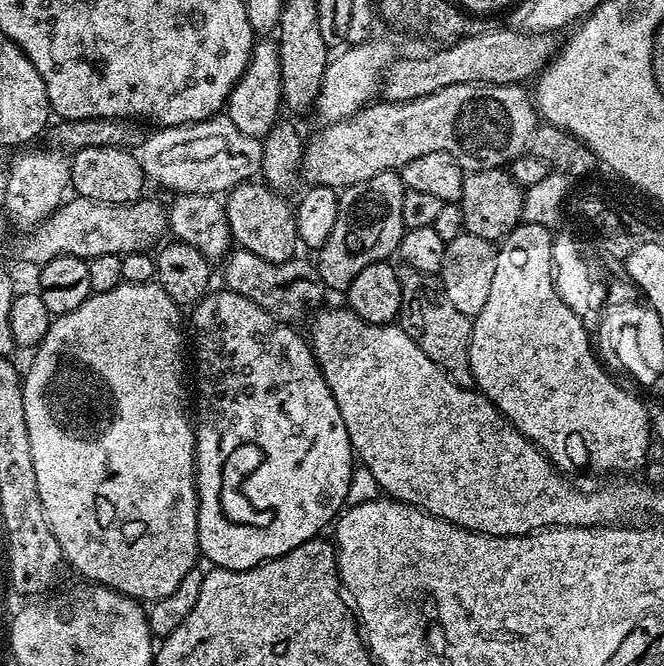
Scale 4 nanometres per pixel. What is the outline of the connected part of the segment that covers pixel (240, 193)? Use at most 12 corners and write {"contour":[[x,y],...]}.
{"contour":[[263,182],[227,193],[233,241],[266,262],[298,252],[296,214]]}

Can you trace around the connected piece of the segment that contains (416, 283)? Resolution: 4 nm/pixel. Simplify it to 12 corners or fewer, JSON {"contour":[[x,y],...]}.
{"contour":[[401,267],[398,323],[454,382],[473,387],[473,317],[439,275]]}

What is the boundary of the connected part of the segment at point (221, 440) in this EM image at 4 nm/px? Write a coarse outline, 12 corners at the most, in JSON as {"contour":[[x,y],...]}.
{"contour":[[196,301],[200,556],[241,572],[349,503],[309,341]]}

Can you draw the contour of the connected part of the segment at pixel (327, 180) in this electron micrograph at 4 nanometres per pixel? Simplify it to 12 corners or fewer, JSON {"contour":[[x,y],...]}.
{"contour":[[459,84],[372,102],[304,145],[343,190],[422,154],[465,173],[531,145],[527,87]]}

